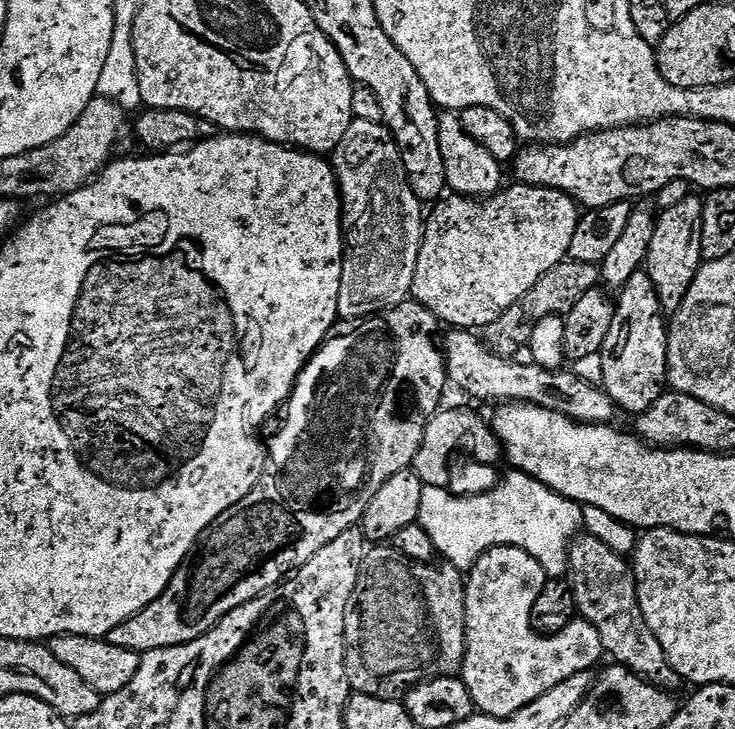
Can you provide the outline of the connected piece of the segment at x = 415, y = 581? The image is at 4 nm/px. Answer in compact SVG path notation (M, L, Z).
M376 546L376 548L367 553L364 557L364 565L360 567L360 577L354 586L354 594L348 603L346 610L346 626L344 627L344 661L346 662L346 674L348 683L352 686L353 693L361 692L367 696L377 696L383 700L399 697L407 693L409 688L416 684L421 684L424 680L433 680L443 676L455 676L463 669L464 655L466 654L466 576L461 569L454 567L447 562L424 563L422 561L411 560L398 552L392 546Z

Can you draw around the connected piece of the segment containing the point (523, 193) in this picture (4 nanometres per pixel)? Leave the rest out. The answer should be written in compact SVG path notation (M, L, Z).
M519 182L512 184L484 199L449 195L433 207L437 207L433 212L427 213L411 299L426 306L441 325L449 329L483 330L490 326L490 322L506 314L506 310L510 310L510 306L514 306L546 270L554 270L554 266L564 263L568 256L582 215L576 201L553 188Z

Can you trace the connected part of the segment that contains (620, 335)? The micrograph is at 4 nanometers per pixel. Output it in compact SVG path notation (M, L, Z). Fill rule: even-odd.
M641 270L626 282L626 286L619 293L615 301L616 313L614 322L610 326L610 334L606 334L604 348L600 351L598 363L600 363L600 376L602 387L608 396L616 404L621 413L632 412L639 414L645 412L666 391L668 384L668 329L666 327L666 316L662 311L660 297L656 295L656 287L647 271Z

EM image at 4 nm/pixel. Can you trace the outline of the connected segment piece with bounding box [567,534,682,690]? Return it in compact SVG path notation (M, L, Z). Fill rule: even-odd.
M581 535L572 541L568 550L568 570L579 615L589 620L602 638L605 653L613 656L621 668L628 668L655 688L676 690L682 684L679 674L670 666L662 642L656 640L654 630L642 614L636 589L636 573L633 565L623 555L616 553L597 536Z

